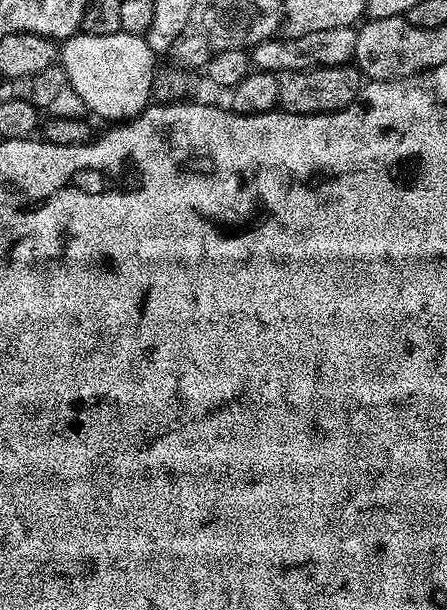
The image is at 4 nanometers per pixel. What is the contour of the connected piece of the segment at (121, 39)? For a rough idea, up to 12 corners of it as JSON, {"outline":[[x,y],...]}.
{"outline":[[78,31],[58,59],[90,113],[148,107],[158,57],[145,36]]}

